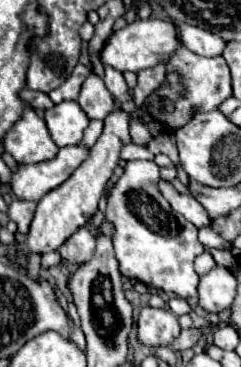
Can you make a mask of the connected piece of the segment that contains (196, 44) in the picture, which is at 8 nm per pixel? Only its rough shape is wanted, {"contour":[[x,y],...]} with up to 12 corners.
{"contour":[[177,23],[177,37],[197,55],[215,57],[225,41],[215,33]]}

